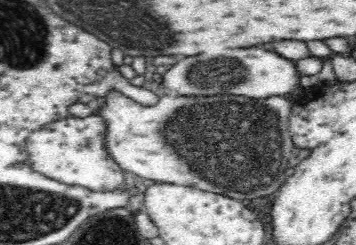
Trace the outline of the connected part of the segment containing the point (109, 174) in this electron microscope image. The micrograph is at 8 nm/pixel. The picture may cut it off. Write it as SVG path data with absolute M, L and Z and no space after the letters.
M97 114L84 118L70 116L33 132L23 147L24 161L37 172L63 184L97 193L114 192L123 187L125 174L106 154L102 146L103 137L104 124Z

